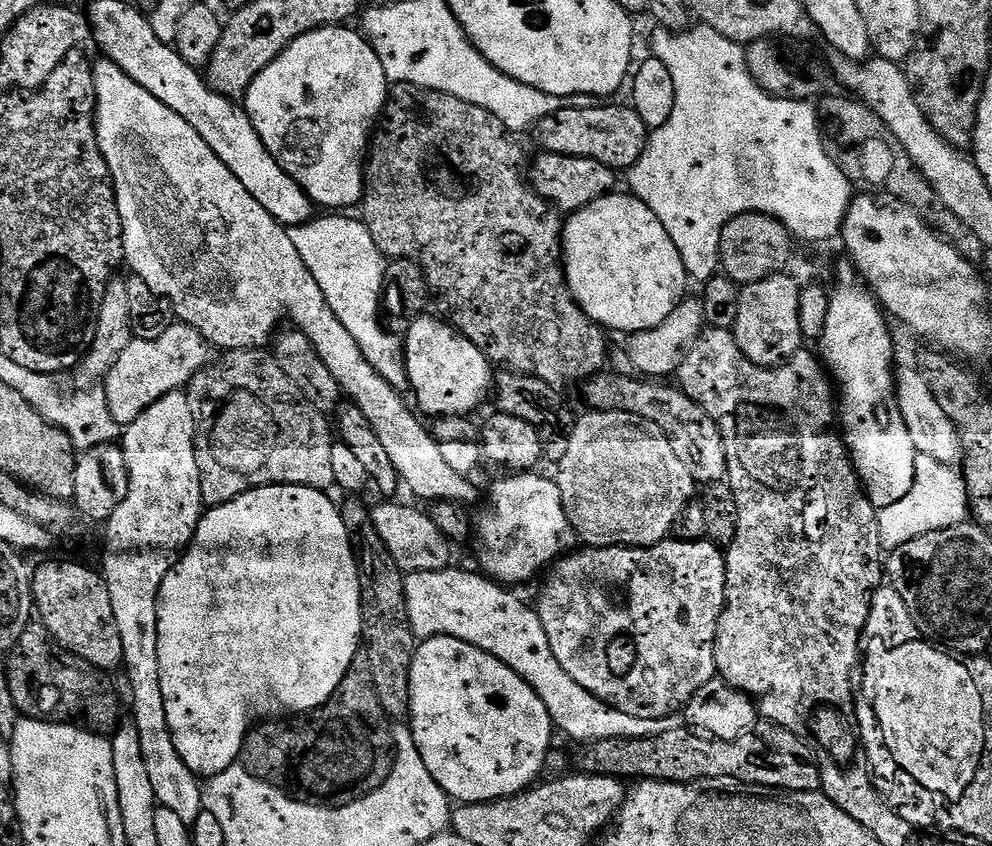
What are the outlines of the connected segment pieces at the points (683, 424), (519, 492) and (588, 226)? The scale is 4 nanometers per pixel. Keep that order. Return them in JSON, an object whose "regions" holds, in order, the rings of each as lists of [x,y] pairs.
{"regions":[[[[597,374],[583,385],[584,400],[589,405],[589,409],[598,412],[629,412],[643,420],[649,420],[654,426],[658,426],[668,436],[670,446],[674,446],[674,454],[686,462],[690,474],[695,478],[697,485],[707,486],[709,484],[719,484],[727,477],[728,459],[726,458],[726,446],[718,426],[706,414],[702,406],[698,406],[679,387],[667,388],[667,383],[653,382],[648,378],[635,378],[631,380],[628,376],[608,376],[609,374]]],[[[532,470],[523,474],[508,474],[505,480],[500,480],[488,492],[488,505],[484,513],[474,524],[475,539],[480,539],[476,548],[476,556],[480,559],[479,571],[483,575],[499,582],[504,586],[524,584],[539,574],[540,568],[547,569],[556,563],[561,556],[568,555],[577,547],[578,537],[566,510],[562,506],[562,494],[555,479],[544,476],[535,476]]],[[[613,190],[609,192],[607,196],[590,202],[590,206],[582,206],[564,220],[564,234],[562,237],[564,276],[568,280],[568,289],[572,291],[572,296],[578,302],[578,306],[601,328],[605,330],[613,328],[616,332],[624,332],[623,334],[648,332],[654,326],[666,322],[666,318],[670,318],[672,311],[680,305],[681,300],[685,299],[684,287],[690,284],[690,277],[684,269],[682,254],[678,254],[678,246],[674,246],[670,234],[666,234],[666,226],[662,226],[662,222],[658,222],[658,214],[654,214],[654,210],[650,210],[650,206],[646,206],[646,202],[642,202],[627,191],[624,191],[625,193],[620,191]]]]}

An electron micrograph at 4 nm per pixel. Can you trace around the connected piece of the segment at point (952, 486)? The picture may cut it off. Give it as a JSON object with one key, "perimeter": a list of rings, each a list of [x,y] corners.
{"perimeter":[[[917,455],[916,477],[914,486],[910,486],[910,494],[906,494],[902,502],[894,502],[894,506],[879,509],[876,521],[881,549],[891,550],[927,532],[958,526],[965,523],[969,516],[968,488],[964,485],[963,475],[953,465]]]}

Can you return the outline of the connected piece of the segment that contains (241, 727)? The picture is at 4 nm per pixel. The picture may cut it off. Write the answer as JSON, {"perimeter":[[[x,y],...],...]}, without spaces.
{"perimeter":[[[263,484],[262,487],[252,488],[246,494],[234,498],[230,502],[209,507],[201,515],[200,525],[197,526],[196,534],[193,536],[191,544],[188,545],[188,549],[184,551],[180,561],[170,570],[170,574],[166,574],[166,578],[162,582],[160,597],[158,598],[158,666],[162,678],[162,698],[166,698],[166,722],[170,722],[174,746],[178,746],[178,754],[182,754],[182,762],[186,762],[186,766],[190,766],[190,770],[201,778],[217,776],[225,772],[227,768],[233,767],[239,761],[245,738],[257,722],[264,722],[269,718],[288,718],[293,714],[303,714],[320,708],[332,697],[334,690],[338,690],[342,678],[346,678],[346,674],[353,671],[355,664],[352,663],[356,660],[356,651],[361,651],[364,634],[362,598],[360,597],[360,566],[356,559],[356,553],[352,551],[352,540],[348,537],[346,522],[342,522],[340,508],[328,495],[327,491],[319,488],[307,488],[301,484]]]}

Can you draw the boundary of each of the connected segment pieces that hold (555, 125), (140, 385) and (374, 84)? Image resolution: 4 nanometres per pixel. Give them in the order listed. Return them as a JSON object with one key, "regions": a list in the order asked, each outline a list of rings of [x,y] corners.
{"regions":[[[[600,102],[597,108],[563,108],[542,118],[542,122],[538,122],[534,129],[534,137],[541,144],[539,147],[554,154],[594,158],[594,162],[602,162],[602,166],[610,166],[613,170],[632,168],[648,145],[650,130],[635,108],[623,108],[620,104],[612,103],[616,102]]],[[[174,322],[166,334],[162,334],[153,340],[137,340],[133,338],[129,345],[122,351],[117,361],[114,362],[108,372],[102,387],[106,398],[109,400],[110,411],[121,426],[132,424],[145,412],[158,398],[162,398],[171,392],[179,392],[193,380],[210,363],[210,345],[207,340],[198,334],[189,324]]],[[[337,26],[319,28],[302,34],[294,42],[290,42],[290,46],[286,46],[286,50],[282,50],[282,54],[278,54],[278,58],[274,58],[274,62],[270,62],[270,66],[266,66],[266,70],[262,70],[262,74],[258,74],[258,78],[254,78],[254,82],[248,88],[247,96],[242,100],[250,122],[254,126],[254,130],[258,130],[258,138],[262,138],[266,150],[270,150],[273,158],[288,171],[290,178],[294,178],[294,182],[298,182],[302,186],[302,190],[312,200],[313,205],[320,207],[321,204],[324,207],[321,209],[324,210],[352,210],[348,208],[354,207],[355,204],[357,207],[363,201],[366,157],[370,151],[370,141],[380,119],[380,113],[384,111],[384,104],[388,101],[390,81],[382,70],[382,62],[378,62],[378,54],[359,31],[351,32],[350,29],[351,27],[348,26]]]]}

